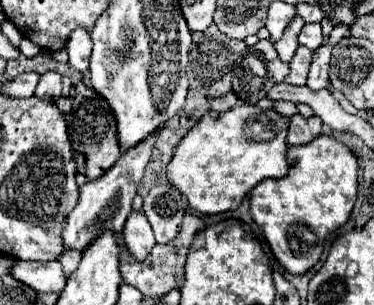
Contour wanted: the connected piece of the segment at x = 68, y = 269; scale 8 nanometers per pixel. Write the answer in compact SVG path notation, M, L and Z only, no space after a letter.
M62 254L60 258L60 264L62 264L62 270L64 270L64 276L68 278L74 270L76 270L76 266L80 264L80 260L82 260L82 254Z

